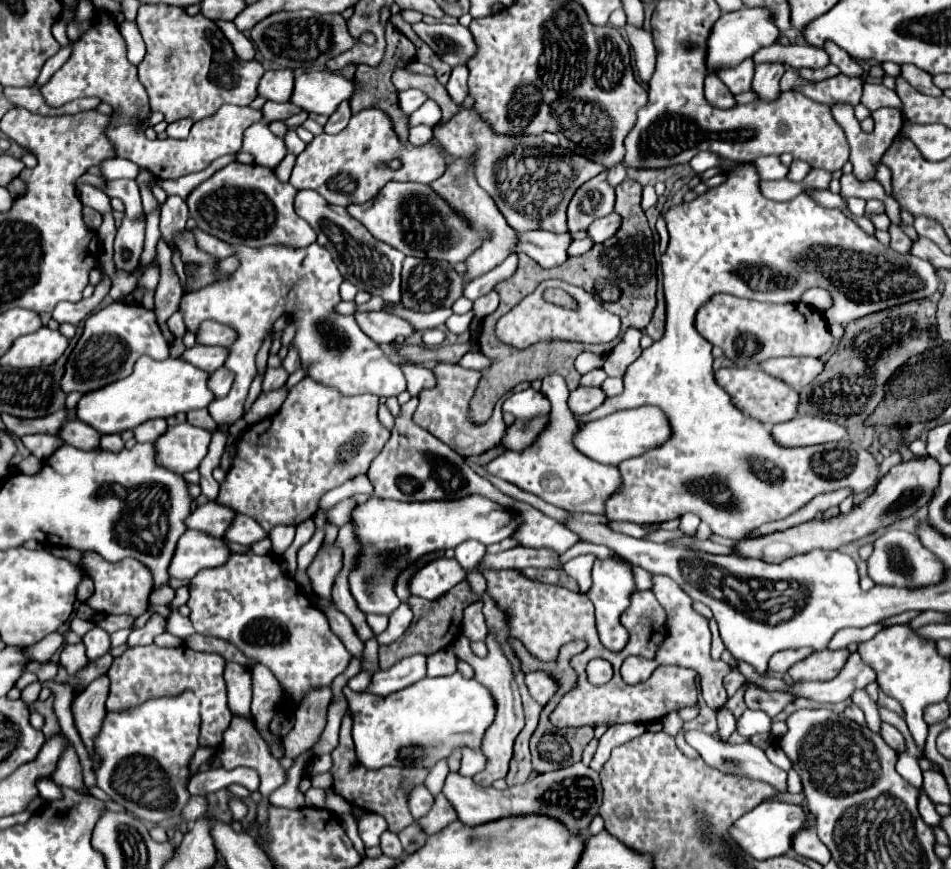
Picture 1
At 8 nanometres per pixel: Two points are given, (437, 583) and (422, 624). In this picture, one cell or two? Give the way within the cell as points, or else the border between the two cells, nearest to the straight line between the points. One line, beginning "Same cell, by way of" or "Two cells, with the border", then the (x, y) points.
Two cells, with the border (411, 595), (433, 601), (448, 594), (449, 590), (452, 590), (453, 586), (456, 586), (459, 582), (465, 581)

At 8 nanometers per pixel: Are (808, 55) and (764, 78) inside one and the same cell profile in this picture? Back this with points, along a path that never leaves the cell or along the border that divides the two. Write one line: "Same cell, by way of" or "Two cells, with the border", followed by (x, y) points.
Two cells, with the border (756, 65), (765, 62), (781, 62), (781, 64), (786, 65), (787, 68)

